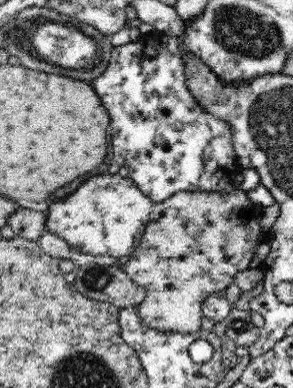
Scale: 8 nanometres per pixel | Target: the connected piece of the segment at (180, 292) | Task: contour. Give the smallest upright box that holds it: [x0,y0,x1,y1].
[122,188,267,332]

